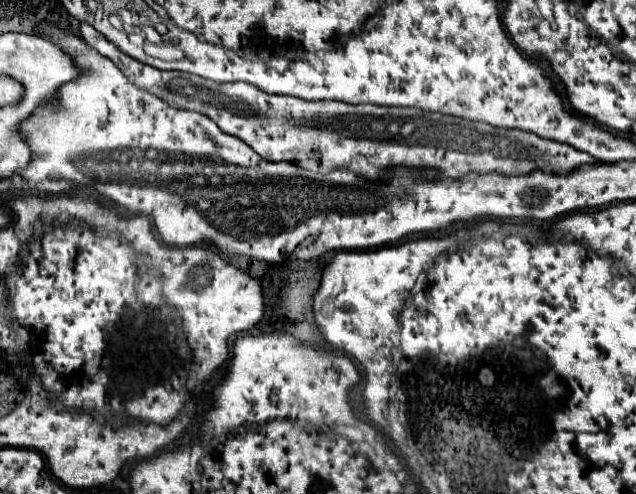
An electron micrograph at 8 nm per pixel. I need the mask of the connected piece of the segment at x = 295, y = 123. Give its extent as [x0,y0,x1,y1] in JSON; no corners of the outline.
[81,23,597,179]

